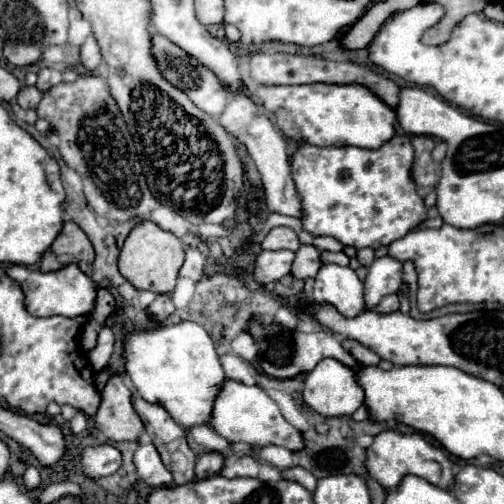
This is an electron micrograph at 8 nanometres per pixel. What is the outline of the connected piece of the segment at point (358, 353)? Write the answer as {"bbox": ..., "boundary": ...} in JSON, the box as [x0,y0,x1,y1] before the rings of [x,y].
{"bbox":[342,339,380,365],"boundary":[[[342,339],[342,347],[350,353],[350,355],[354,355],[362,365],[378,365],[380,363],[380,357],[372,351],[372,349],[368,349],[368,347],[364,347],[362,343],[358,343],[358,341],[354,341],[354,339]]]}

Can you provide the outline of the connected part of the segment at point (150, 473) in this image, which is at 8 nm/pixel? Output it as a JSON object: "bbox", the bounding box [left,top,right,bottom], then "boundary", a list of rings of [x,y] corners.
{"bbox":[134,443,172,487],"boundary":[[[140,443],[140,447],[134,453],[134,465],[138,469],[140,479],[150,487],[166,487],[172,483],[172,475],[164,467],[152,443]]]}

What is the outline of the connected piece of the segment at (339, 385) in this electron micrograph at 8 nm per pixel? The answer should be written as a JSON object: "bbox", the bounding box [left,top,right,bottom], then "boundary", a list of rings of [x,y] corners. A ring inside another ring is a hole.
{"bbox":[302,359,364,417],"boundary":[[[322,359],[316,365],[316,369],[306,375],[302,397],[304,397],[304,403],[316,413],[320,413],[322,417],[352,415],[364,402],[364,392],[357,383],[356,372],[345,365],[336,365],[334,359]],[[328,361],[332,363],[330,371],[328,371]]]}

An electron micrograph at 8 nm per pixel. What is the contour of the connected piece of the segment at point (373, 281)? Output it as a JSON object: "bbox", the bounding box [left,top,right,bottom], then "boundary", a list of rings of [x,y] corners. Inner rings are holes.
{"bbox":[364,255,402,311],"boundary":[[[388,255],[376,259],[364,281],[364,301],[366,301],[364,309],[370,311],[380,303],[382,297],[398,293],[400,285],[402,285],[402,263]]]}

